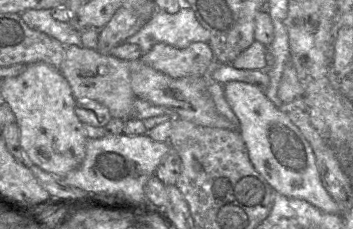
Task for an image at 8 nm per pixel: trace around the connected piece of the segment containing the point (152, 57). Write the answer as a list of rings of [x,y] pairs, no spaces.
[[[194,42],[184,49],[157,43],[140,59],[159,72],[181,78],[204,76],[215,57],[209,44]]]

